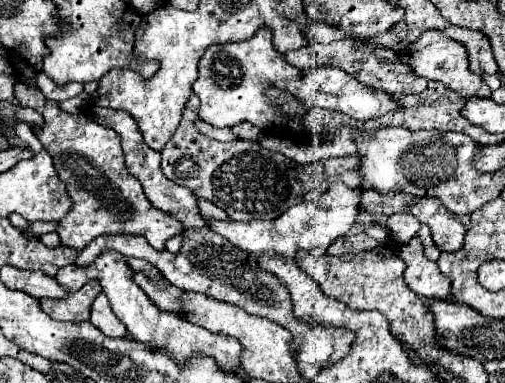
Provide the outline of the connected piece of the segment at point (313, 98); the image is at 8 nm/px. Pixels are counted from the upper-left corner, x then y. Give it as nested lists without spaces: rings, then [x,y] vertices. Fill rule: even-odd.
[[[258,29],[252,39],[242,43],[224,43],[212,45],[206,49],[198,63],[198,79],[194,81],[194,93],[200,97],[198,117],[212,127],[234,127],[242,121],[256,125],[260,131],[268,135],[288,137],[292,131],[302,129],[306,115],[314,107],[324,107],[330,111],[340,111],[350,115],[356,121],[368,121],[390,111],[400,109],[400,101],[380,89],[368,89],[360,85],[348,73],[333,67],[321,69],[298,69],[284,61],[284,55],[272,47],[272,31]],[[276,87],[292,97],[304,97],[300,101],[304,105],[304,115],[288,117],[278,105],[268,101],[266,89]]]

